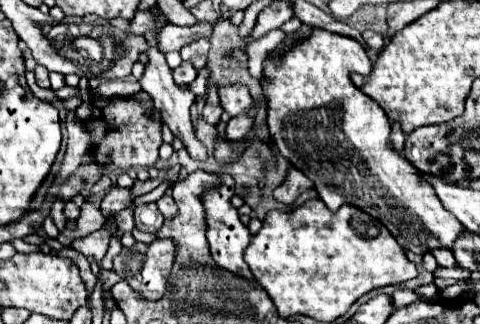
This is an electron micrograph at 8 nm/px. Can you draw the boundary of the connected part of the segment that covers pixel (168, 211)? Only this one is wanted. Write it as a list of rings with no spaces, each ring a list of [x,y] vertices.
[[[161,196],[161,198],[157,200],[157,208],[161,210],[161,214],[163,214],[165,218],[173,218],[173,216],[177,214],[177,206],[175,206],[175,202],[173,202],[171,196]]]

